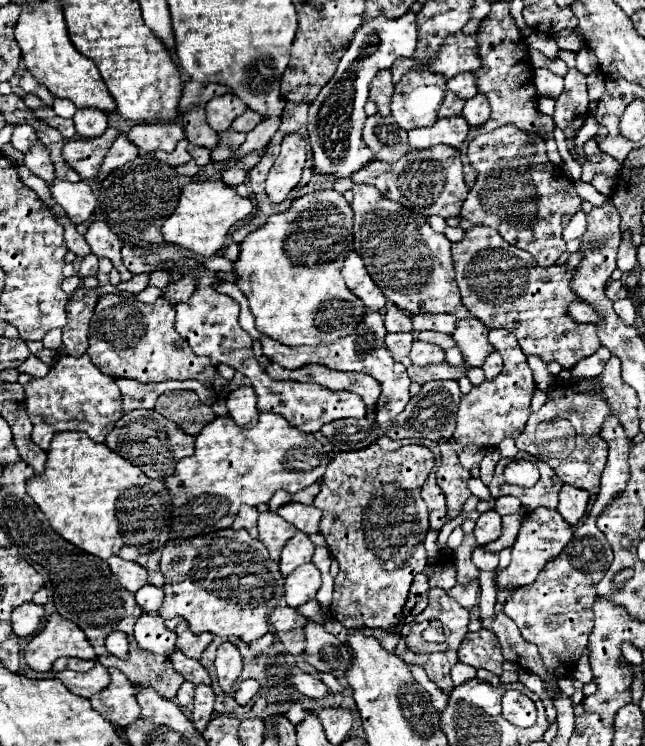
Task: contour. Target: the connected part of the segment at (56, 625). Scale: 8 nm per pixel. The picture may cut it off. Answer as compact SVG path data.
M54 612L46 626L26 644L24 658L26 664L36 672L50 672L52 664L60 656L76 656L92 660L96 654L88 644L88 638L76 624Z

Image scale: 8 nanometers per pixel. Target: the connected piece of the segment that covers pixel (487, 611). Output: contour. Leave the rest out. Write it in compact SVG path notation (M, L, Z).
M481 571L478 582L480 582L480 618L496 616L496 610L494 610L494 604L496 604L494 574L484 574Z

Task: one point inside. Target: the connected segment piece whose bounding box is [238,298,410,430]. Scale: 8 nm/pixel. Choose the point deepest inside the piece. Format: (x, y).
(365, 351)

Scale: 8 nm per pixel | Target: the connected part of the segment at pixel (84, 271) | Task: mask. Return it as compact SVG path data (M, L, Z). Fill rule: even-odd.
M88 254L86 258L80 260L80 264L78 264L78 276L80 278L96 276L96 272L98 272L98 258L96 258L96 254Z

